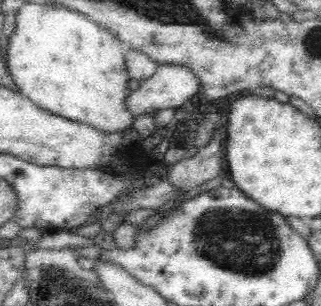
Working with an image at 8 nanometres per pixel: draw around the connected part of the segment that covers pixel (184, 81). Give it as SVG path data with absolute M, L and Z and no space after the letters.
M159 65L155 75L124 97L124 108L137 118L160 109L178 108L200 91L200 83L182 65Z

